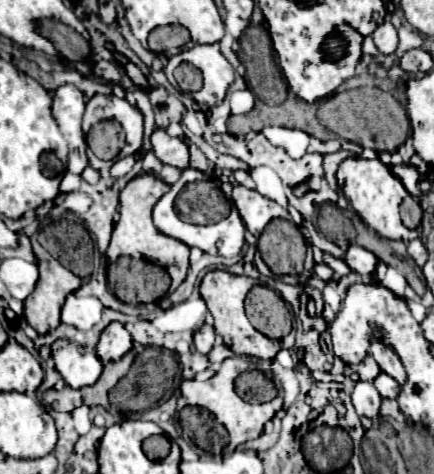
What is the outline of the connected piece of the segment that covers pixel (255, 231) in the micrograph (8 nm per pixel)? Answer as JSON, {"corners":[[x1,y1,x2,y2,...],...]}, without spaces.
{"corners":[[234,186,232,200,238,206,240,216,242,216,244,224,248,226,248,230,252,232,254,238,260,238,266,224,274,218,292,220,290,212,286,208,282,208,280,204,272,202,270,198,258,194,256,190,250,190,250,188,244,188,244,186]]}

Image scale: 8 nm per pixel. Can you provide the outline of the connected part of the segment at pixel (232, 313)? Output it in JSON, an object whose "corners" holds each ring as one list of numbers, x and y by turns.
{"corners":[[212,270,202,278,200,284,200,296,206,302,210,314,214,316,214,330,218,336,224,338,224,344,236,352,236,354,244,354,244,356,252,356,252,358,260,358,260,360,270,360,278,354,278,350,282,348,278,340,266,338,264,334,260,334,246,318,244,314,244,298,250,292,252,286,256,286,260,280,250,278,250,276,234,276,230,272,224,270]]}

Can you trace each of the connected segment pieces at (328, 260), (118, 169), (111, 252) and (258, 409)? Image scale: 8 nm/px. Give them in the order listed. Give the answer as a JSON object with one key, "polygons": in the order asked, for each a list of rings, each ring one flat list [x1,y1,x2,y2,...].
{"polygons":[[[323,253,323,259,326,265,328,265,334,272,339,273,342,276,351,272,351,269,343,260,335,259,333,256,326,253]],[[126,156,126,158,120,158,112,168,110,168,110,174,114,176,114,178,122,178,124,174,128,174,130,170,132,170,132,166,134,166,134,162,136,162,136,158,134,156]],[[154,174,136,176,126,184,126,188,120,192,120,218,114,224,112,240,110,240,110,246,106,250,106,262,110,264,120,256,134,256,134,258,144,258,144,260,158,264,162,268,168,268,168,274,171,278,168,292,171,293,186,278,190,250,180,240,174,240,174,238,160,234,152,222,152,208,162,198,162,194,166,194,168,190,170,190,170,186,166,182,162,182,160,178,154,178]],[[226,358,226,360,222,362,222,368,220,368,210,380,206,380,206,382,184,380,184,382,180,384,181,395,177,402,177,412,179,413,186,406,199,406,210,410,210,412,216,416,216,420,218,420,220,424,224,424,224,428,226,428,228,434,230,434,230,442,228,442,228,446,226,446,228,452,234,452,234,448,240,446,240,444,244,444,246,440,258,438,260,432,262,432,262,428,264,428,264,424,266,424,268,420,272,420,274,414,282,408,282,396,280,396,280,398,274,398,274,400,270,400,270,402,266,402,266,404,252,406,252,404,246,404,246,402,234,392,234,378,236,378,242,370,246,370,246,366,248,366,246,362,244,362,244,366,240,366,240,358]]]}

